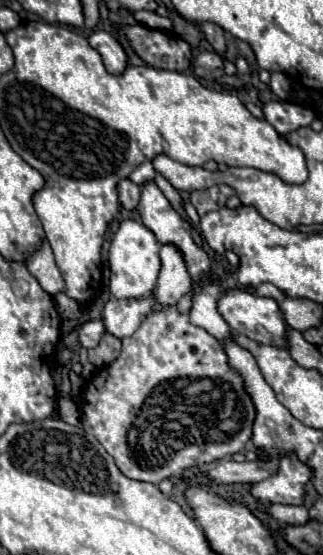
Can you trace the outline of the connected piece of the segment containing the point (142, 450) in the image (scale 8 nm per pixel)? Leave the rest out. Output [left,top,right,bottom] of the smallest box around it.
[81,308,255,484]

